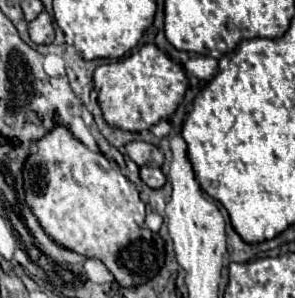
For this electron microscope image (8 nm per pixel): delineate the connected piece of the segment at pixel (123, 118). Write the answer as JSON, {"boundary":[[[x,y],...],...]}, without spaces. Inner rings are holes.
{"boundary":[[[144,45],[130,57],[96,67],[94,89],[98,91],[98,103],[104,111],[104,119],[108,121],[108,125],[124,129],[124,131],[144,131],[144,129],[150,129],[152,125],[156,125],[158,121],[168,119],[176,111],[176,107],[180,105],[180,101],[184,99],[184,93],[188,89],[188,77],[186,77],[184,67],[178,65],[176,61],[172,61],[168,55],[164,55],[156,45]]]}

